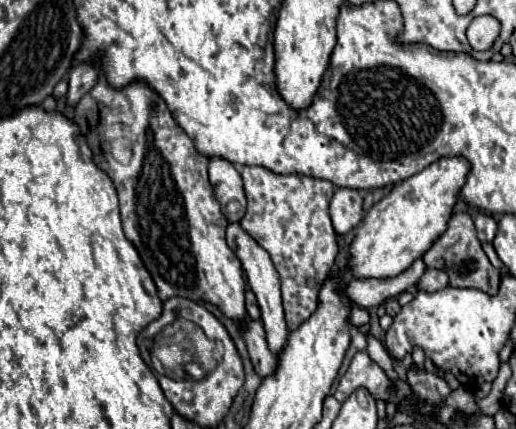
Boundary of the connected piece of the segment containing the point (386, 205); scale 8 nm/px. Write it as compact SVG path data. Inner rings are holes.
M461 155L441 157L421 173L401 181L395 189L371 207L363 225L355 231L349 249L349 265L357 279L395 277L419 259L451 219L451 211L459 201L461 187L469 175L469 161Z

